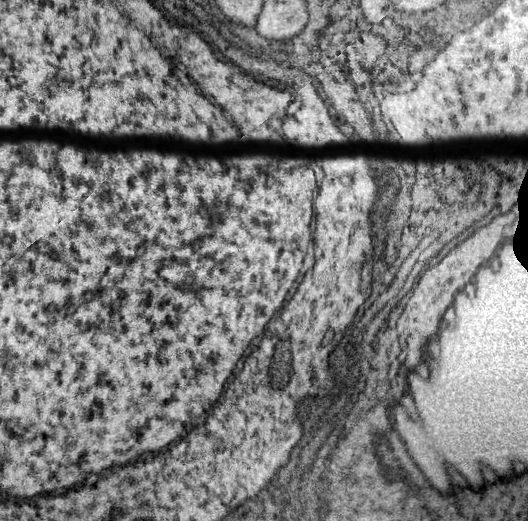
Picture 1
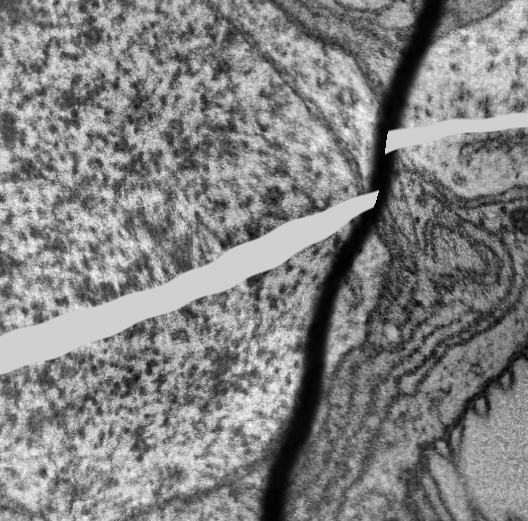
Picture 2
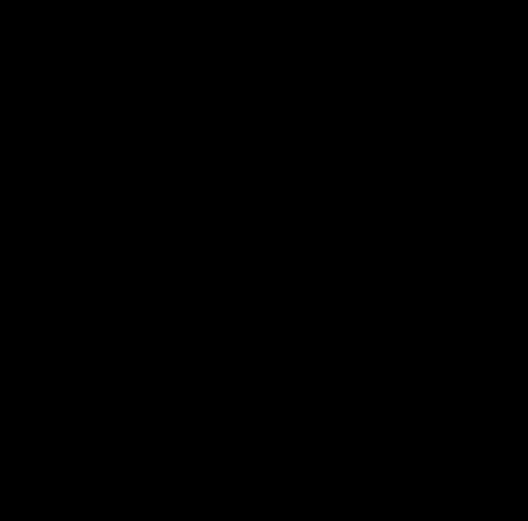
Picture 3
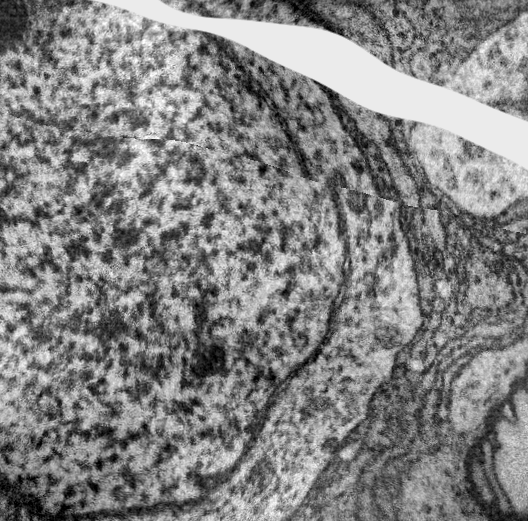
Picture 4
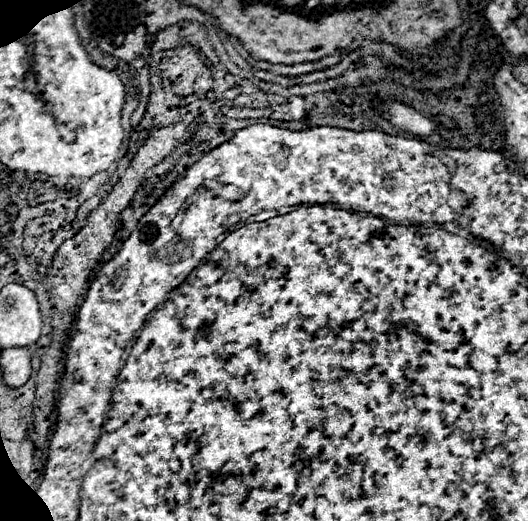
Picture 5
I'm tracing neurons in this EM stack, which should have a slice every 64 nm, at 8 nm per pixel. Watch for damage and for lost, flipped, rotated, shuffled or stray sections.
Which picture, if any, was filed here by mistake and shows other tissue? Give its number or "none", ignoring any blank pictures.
none

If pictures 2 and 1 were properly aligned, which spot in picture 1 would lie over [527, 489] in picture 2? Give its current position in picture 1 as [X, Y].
[513, 418]

